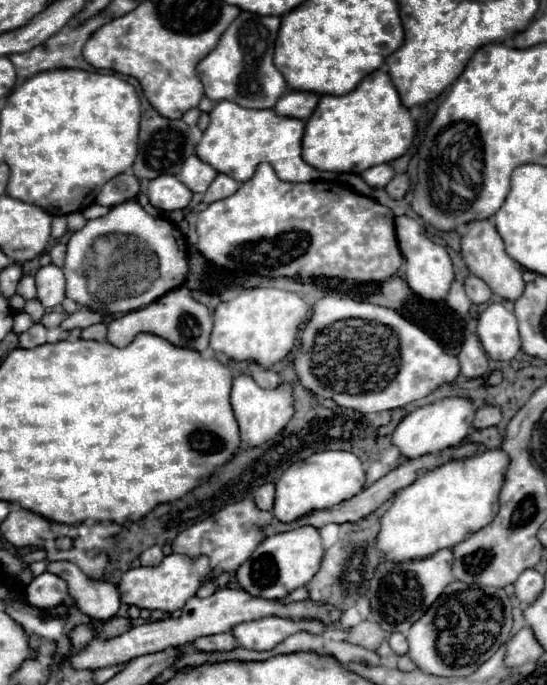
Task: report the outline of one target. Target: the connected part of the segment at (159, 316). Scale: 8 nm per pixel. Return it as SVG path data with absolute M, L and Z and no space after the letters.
M181 286L177 290L167 292L163 298L155 300L153 304L141 308L141 310L133 310L121 318L115 318L109 324L109 334L107 340L113 346L127 346L133 342L133 338L141 332L149 332L155 336L165 338L167 342L179 346L179 348L191 348L195 352L205 352L207 344L209 344L209 334L211 334L211 326L213 326L213 316L209 314L207 306L203 306L201 302L197 302L191 296L191 290L187 286Z

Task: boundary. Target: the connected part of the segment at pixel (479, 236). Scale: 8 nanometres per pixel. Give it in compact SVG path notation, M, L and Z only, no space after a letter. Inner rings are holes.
M489 220L471 222L467 226L467 232L461 240L461 254L463 254L463 260L465 260L467 268L471 270L471 274L481 278L491 288L493 294L497 294L503 300L511 300L511 302L515 302L515 300L519 300L519 296L523 296L525 282L521 276L523 274L521 266L513 258L507 256L507 252L503 248L503 240Z

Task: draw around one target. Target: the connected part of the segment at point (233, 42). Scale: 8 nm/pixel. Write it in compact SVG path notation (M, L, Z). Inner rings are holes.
M241 12L223 32L217 48L197 64L197 76L205 86L205 96L213 102L231 100L243 108L273 108L285 90L285 78L273 64L273 42L277 38L279 24L281 20L277 16L255 16L249 12Z

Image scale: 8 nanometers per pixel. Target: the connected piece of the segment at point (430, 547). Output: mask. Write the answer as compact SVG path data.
M483 450L467 460L451 460L399 490L391 508L381 516L377 550L385 560L423 560L437 550L453 548L479 528L487 526L499 512L497 496L509 458L499 450Z

